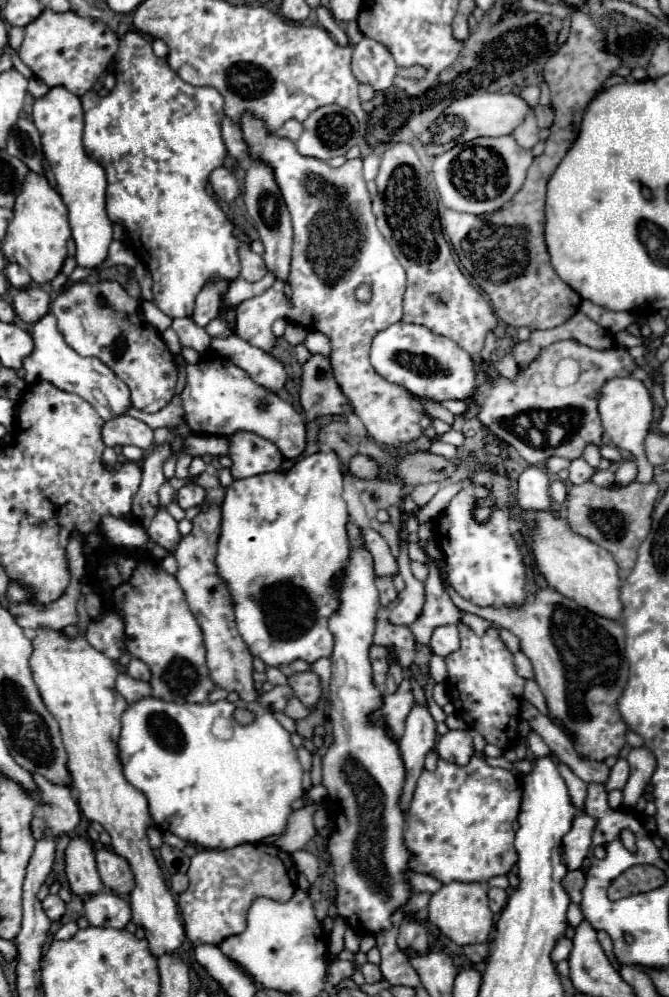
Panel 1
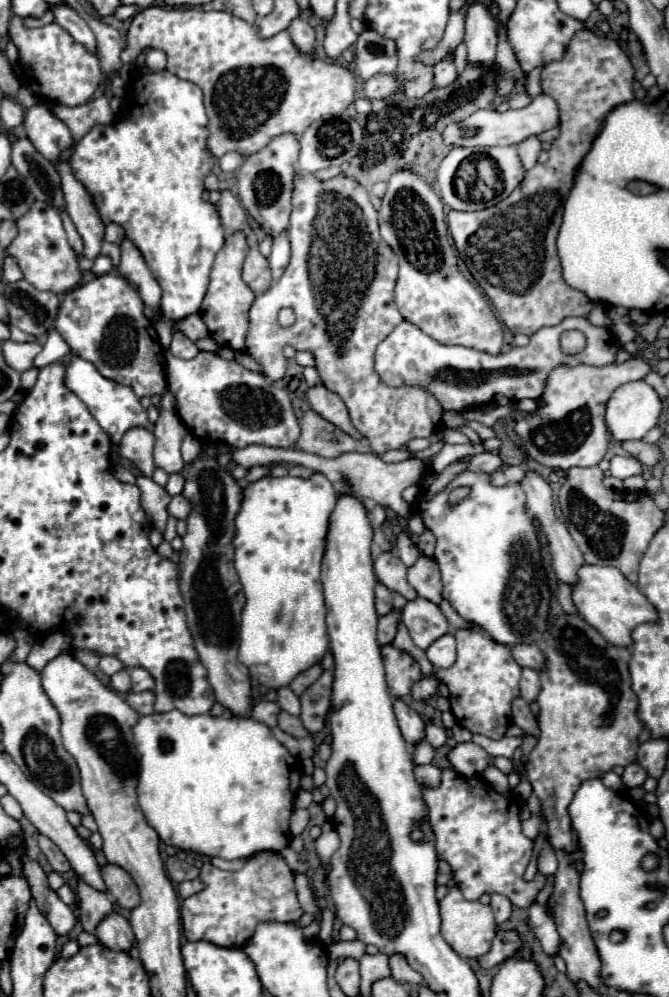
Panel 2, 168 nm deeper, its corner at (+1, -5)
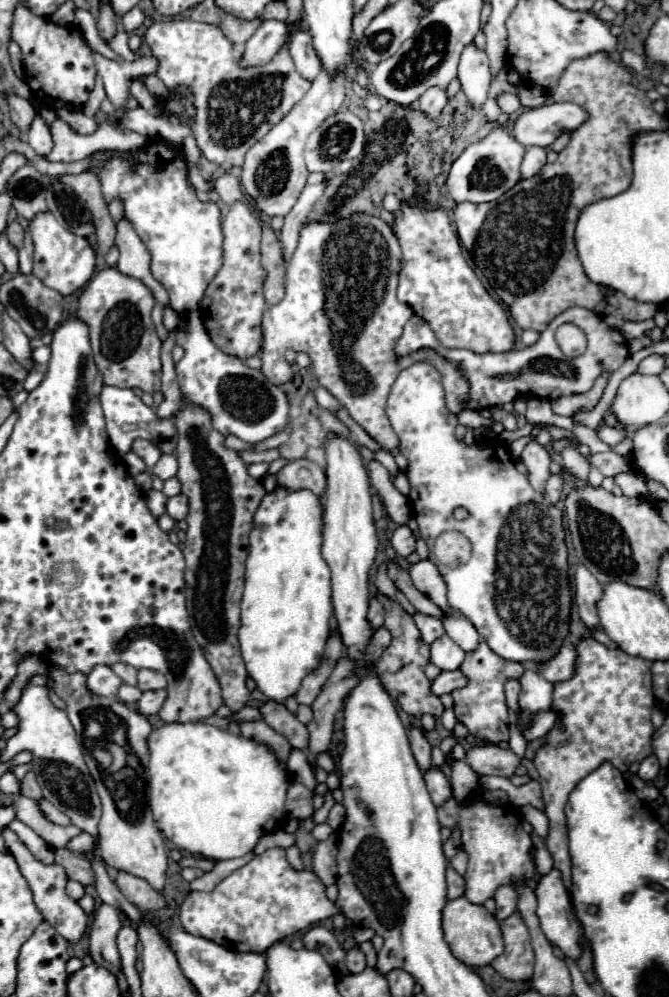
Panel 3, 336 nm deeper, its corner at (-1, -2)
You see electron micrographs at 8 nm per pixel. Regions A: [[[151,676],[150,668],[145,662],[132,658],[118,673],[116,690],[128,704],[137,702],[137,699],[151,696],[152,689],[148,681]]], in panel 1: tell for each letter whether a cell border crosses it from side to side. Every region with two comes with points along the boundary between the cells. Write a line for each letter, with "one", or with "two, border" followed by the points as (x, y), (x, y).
A: two, border (121, 669), (137, 679), (147, 681)

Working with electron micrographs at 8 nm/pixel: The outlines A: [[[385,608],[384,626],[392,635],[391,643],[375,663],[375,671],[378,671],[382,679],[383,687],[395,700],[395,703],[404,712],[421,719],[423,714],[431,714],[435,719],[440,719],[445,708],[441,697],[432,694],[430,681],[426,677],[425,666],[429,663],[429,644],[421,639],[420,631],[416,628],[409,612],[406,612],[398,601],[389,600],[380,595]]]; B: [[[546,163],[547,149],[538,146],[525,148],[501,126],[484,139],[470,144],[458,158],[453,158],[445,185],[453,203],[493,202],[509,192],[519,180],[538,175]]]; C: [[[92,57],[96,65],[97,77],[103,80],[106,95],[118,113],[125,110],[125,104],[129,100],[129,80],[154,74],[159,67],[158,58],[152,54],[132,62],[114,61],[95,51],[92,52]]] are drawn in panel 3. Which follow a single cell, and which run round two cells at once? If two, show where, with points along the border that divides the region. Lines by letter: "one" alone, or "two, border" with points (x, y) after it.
A: one
B: two, border (526, 148), (520, 162), (521, 178)
C: one

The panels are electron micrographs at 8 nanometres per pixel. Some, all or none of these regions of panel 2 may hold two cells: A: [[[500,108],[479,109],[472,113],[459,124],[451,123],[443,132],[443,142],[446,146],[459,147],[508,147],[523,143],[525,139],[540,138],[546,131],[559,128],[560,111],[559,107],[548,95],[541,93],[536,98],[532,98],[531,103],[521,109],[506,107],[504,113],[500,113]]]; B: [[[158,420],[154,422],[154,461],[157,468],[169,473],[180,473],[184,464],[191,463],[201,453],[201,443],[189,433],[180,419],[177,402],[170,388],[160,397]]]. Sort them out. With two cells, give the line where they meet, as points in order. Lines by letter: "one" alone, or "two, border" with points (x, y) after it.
A: one
B: two, border (188, 431), (180, 446), (181, 458), (185, 463)

